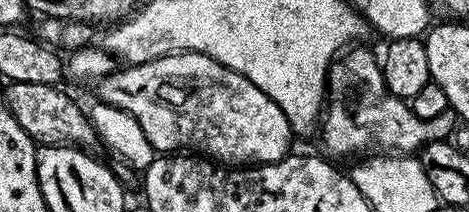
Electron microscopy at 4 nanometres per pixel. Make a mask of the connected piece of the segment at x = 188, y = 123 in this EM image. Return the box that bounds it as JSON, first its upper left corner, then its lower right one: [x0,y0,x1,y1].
[95,52,293,167]

